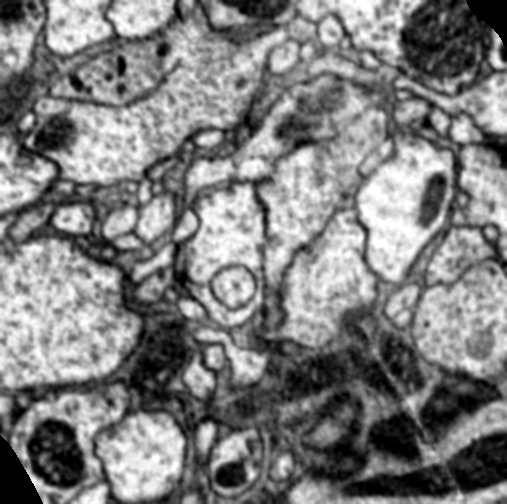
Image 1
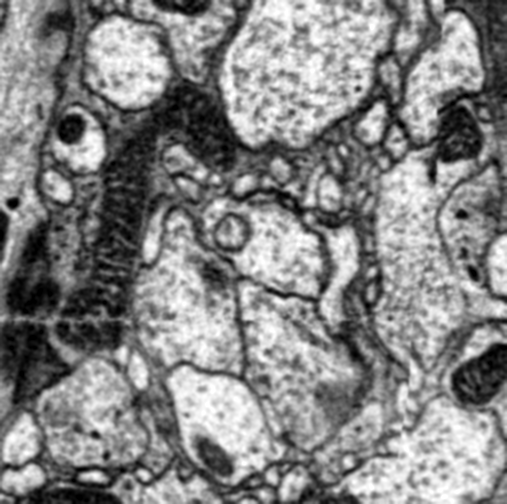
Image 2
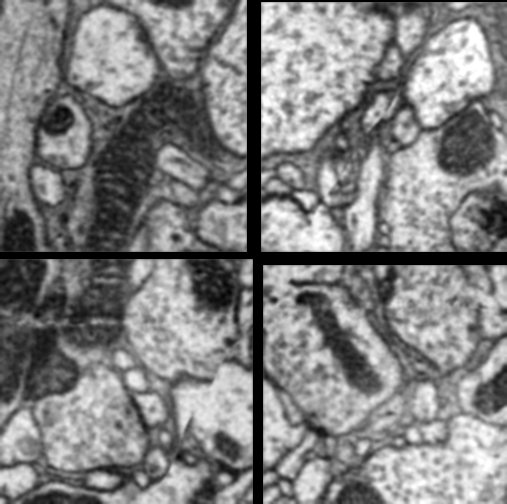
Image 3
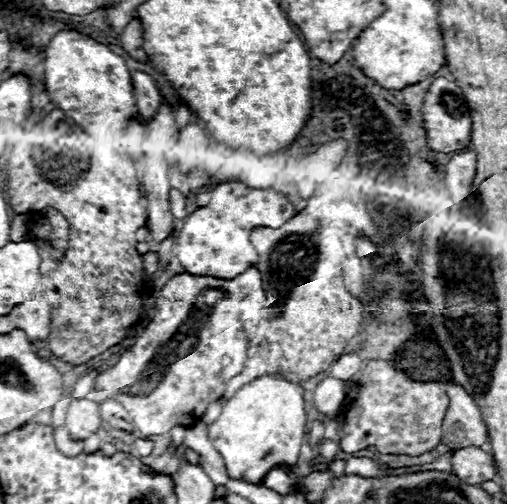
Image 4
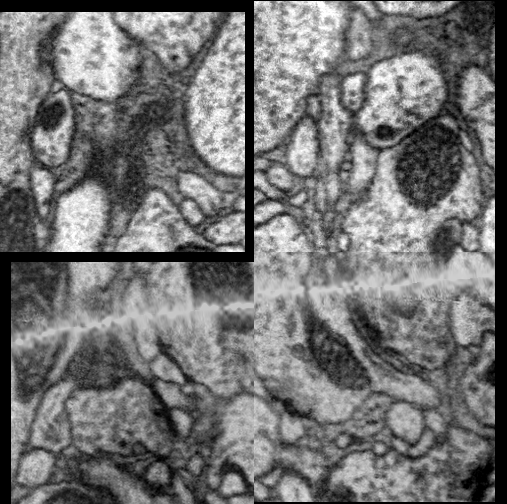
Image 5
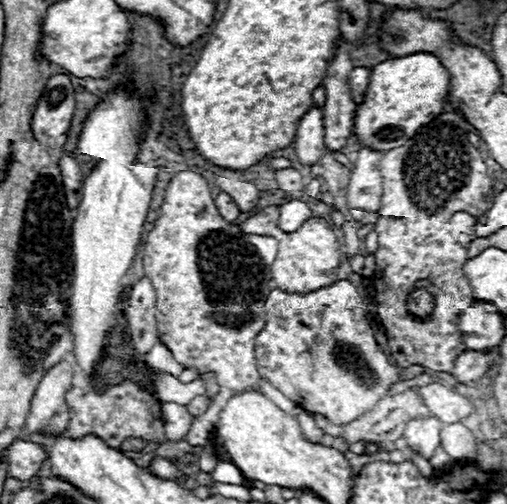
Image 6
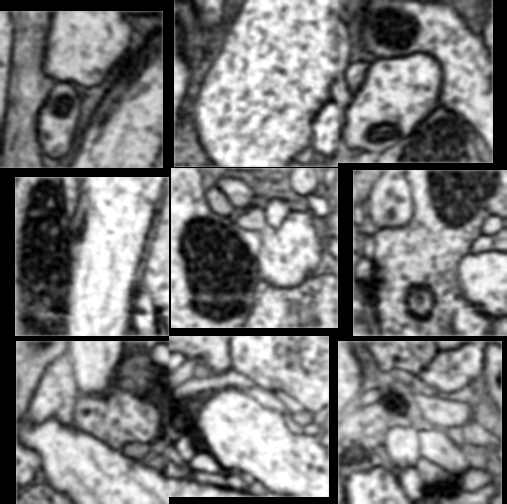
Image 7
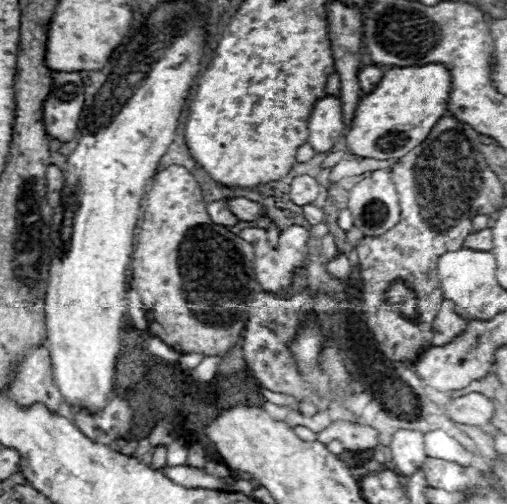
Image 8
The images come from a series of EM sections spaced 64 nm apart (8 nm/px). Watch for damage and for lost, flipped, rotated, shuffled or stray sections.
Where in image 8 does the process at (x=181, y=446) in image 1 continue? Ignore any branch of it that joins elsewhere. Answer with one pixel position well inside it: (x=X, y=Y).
(x=90, y=22)

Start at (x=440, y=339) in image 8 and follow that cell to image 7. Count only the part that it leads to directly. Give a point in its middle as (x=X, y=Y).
(x=471, y=327)

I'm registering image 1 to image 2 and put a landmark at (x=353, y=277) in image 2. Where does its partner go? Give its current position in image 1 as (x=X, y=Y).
(x=211, y=159)

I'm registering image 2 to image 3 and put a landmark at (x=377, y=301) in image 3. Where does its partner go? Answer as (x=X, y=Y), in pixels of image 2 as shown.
(x=360, y=313)

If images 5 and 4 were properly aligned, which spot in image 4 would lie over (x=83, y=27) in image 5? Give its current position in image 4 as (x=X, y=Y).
(x=420, y=11)

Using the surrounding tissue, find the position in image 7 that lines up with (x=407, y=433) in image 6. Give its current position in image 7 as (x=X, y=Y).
(x=388, y=436)

